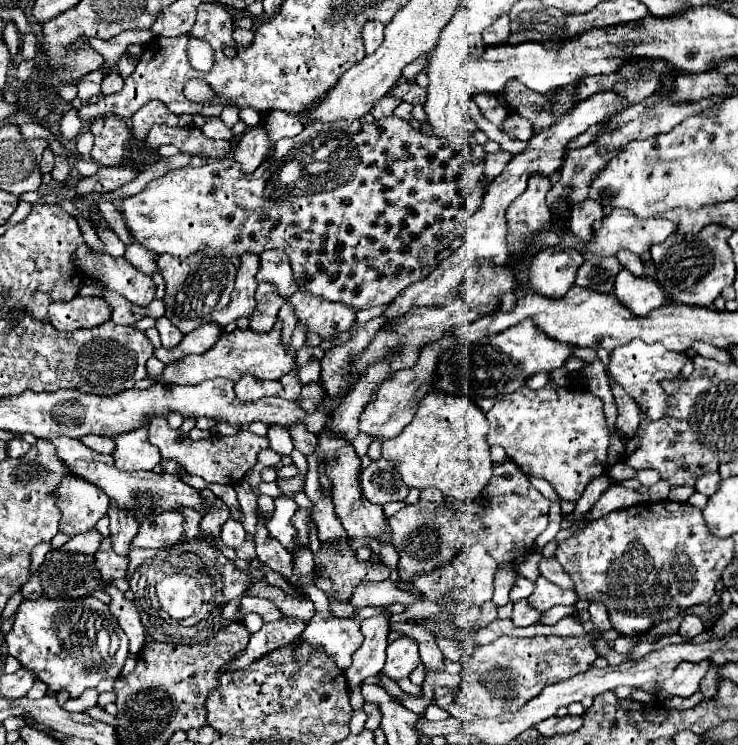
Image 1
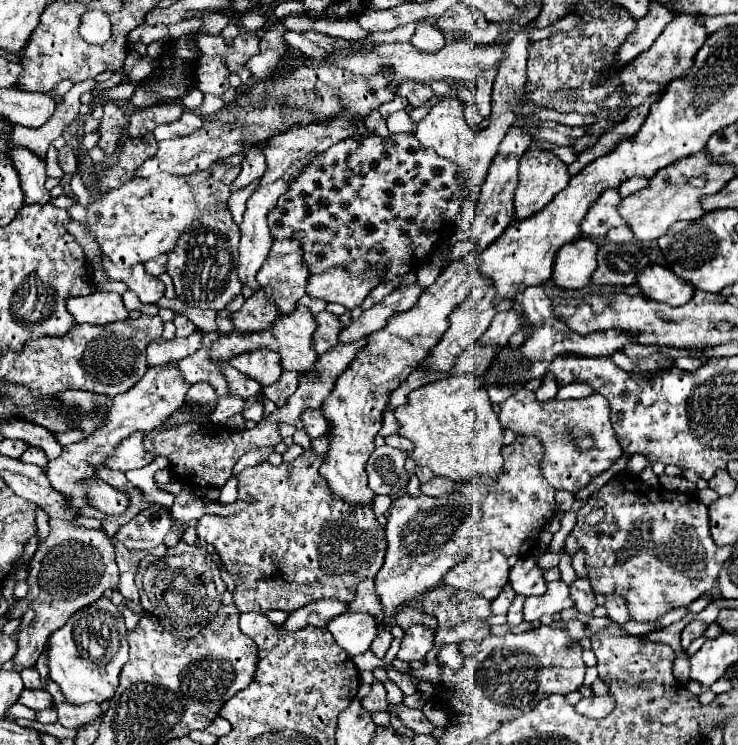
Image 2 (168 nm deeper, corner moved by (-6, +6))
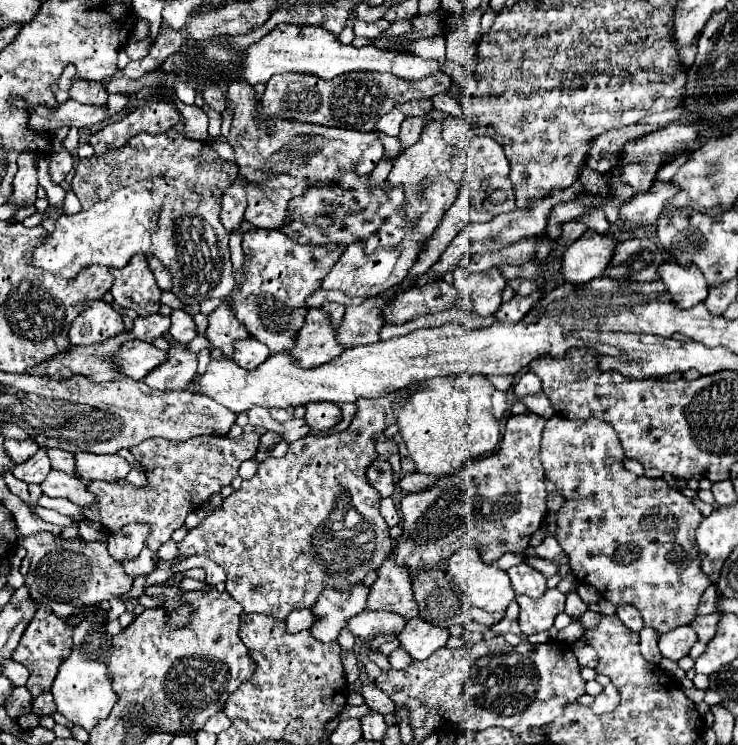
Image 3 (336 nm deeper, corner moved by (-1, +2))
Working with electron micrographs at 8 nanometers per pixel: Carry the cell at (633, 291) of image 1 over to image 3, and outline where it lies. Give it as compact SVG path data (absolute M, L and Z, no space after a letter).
M674 261L658 267L658 279L664 283L670 301L680 309L690 309L708 295L702 273L698 273L698 269L676 265Z

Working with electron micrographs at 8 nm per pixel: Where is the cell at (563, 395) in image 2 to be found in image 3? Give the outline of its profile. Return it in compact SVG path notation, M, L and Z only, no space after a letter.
M534 413L512 415L506 423L506 431L500 449L480 461L468 463L462 471L454 475L440 477L434 487L410 493L402 499L402 535L394 541L394 559L406 565L412 573L414 569L434 569L434 565L444 563L456 549L466 545L466 539L474 539L480 545L480 553L486 563L496 563L504 553L522 553L534 531L540 529L542 519L548 511L546 507L546 475L540 463L540 437L546 419Z

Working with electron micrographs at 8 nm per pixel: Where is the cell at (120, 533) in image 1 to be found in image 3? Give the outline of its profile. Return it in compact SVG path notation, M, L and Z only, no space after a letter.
M50 471L50 475L40 483L42 493L50 497L64 497L80 507L94 505L94 495L86 489L86 485L78 477L68 477L62 471Z

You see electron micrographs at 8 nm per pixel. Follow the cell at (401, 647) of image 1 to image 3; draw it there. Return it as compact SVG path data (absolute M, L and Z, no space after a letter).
M412 619L398 635L398 641L412 659L422 661L422 659L428 659L436 649L446 645L448 629L430 625L424 619Z

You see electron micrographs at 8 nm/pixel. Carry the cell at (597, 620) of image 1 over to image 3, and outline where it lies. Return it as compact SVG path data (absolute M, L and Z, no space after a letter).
M618 605L616 615L618 615L620 621L622 621L628 629L632 629L632 631L640 631L640 629L644 627L644 621L642 621L638 609L634 609L632 605Z

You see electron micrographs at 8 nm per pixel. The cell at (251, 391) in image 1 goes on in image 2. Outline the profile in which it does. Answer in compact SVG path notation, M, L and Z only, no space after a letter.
M257 349L251 353L241 353L229 361L235 369L241 373L253 377L255 381L263 383L263 387L275 383L281 375L281 365L279 365L279 353L271 349Z

